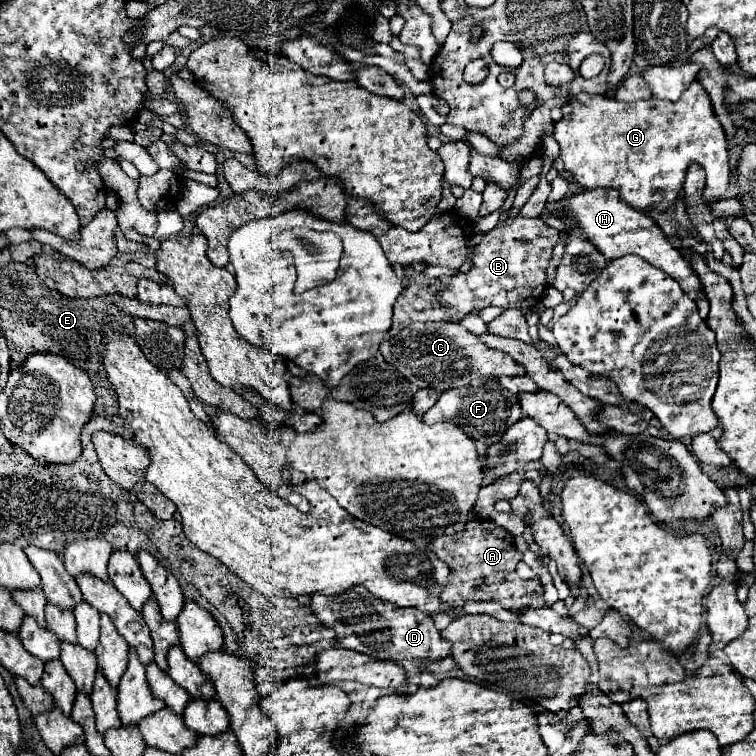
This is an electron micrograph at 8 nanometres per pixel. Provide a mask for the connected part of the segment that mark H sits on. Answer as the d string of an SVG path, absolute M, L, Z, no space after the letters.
M615 189L583 191L579 195L565 199L563 203L565 203L565 209L569 211L571 221L581 231L583 239L591 241L605 255L607 261L625 257L629 253L639 255L645 261L649 261L653 267L669 273L669 277L673 277L693 301L705 297L697 273L681 257L681 253L671 245L671 241L665 237L665 233L659 229L659 225L647 213L641 213L641 211L633 209L631 205L627 205L625 201L621 201L619 191L615 191Z

